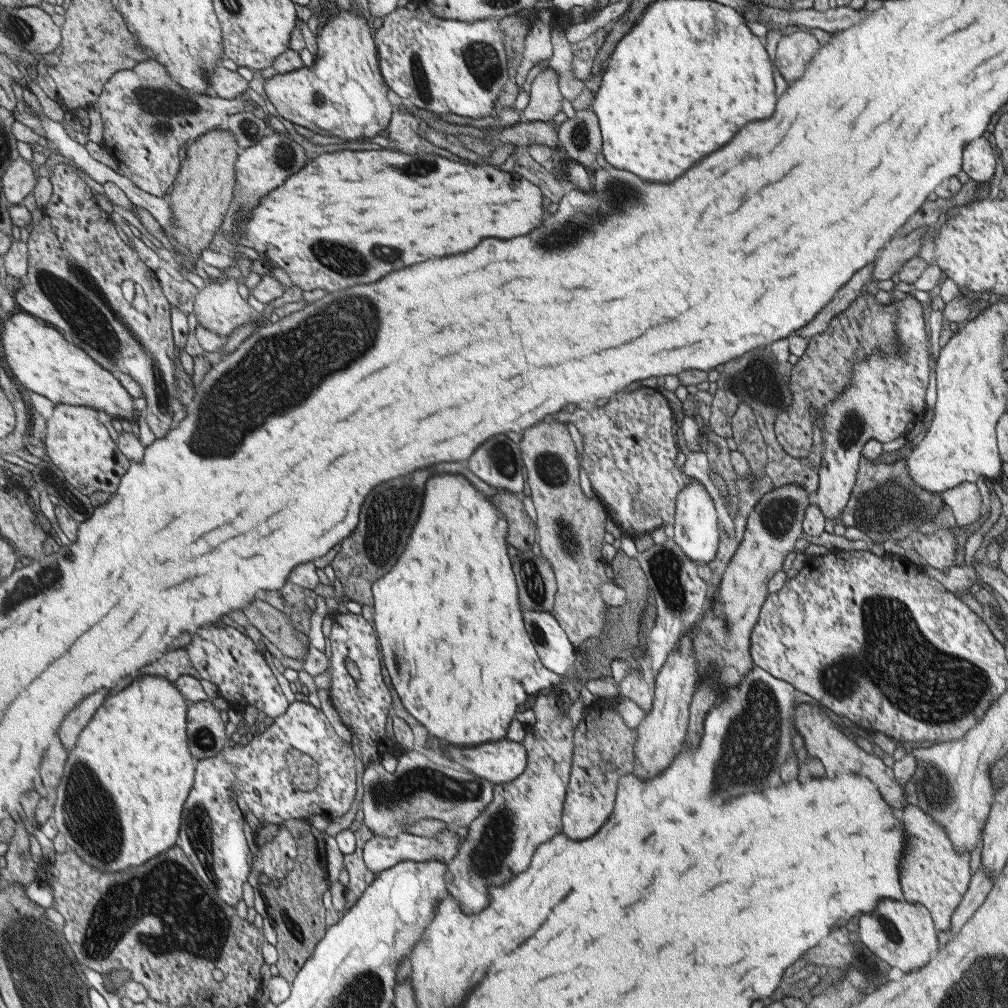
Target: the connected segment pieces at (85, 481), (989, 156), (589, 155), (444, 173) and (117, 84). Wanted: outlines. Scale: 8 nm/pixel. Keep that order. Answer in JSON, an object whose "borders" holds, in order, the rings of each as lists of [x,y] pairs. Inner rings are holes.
{"borders":[[[[58,404],[54,416],[49,419],[47,431],[49,434],[44,446],[52,462],[66,473],[70,484],[87,496],[101,490],[111,494],[118,493],[124,476],[132,468],[132,459],[112,438],[108,426],[100,420],[98,409],[82,405]]],[[[981,137],[966,144],[962,168],[972,180],[990,181],[996,170],[996,154],[986,138]]],[[[592,107],[576,111],[574,118],[567,118],[557,130],[558,145],[566,150],[568,158],[581,161],[592,170],[597,168],[596,156],[602,151],[599,118]]],[[[344,150],[344,152],[334,152],[334,154],[324,154],[318,160],[312,162],[312,166],[306,166],[304,172],[292,176],[282,188],[278,188],[278,192],[272,192],[270,196],[266,196],[266,200],[262,200],[262,204],[253,210],[253,217],[247,218],[245,224],[245,235],[239,240],[242,245],[248,248],[256,248],[261,254],[260,260],[267,265],[269,260],[273,260],[275,264],[283,267],[295,285],[304,289],[304,291],[313,291],[320,288],[328,290],[328,292],[338,292],[338,290],[346,290],[358,284],[372,284],[378,282],[380,278],[384,278],[386,274],[418,264],[418,262],[426,262],[430,258],[442,258],[442,256],[450,256],[450,254],[460,254],[460,252],[468,252],[472,248],[476,248],[480,244],[482,238],[514,238],[514,236],[524,236],[530,234],[534,228],[540,226],[542,216],[544,216],[544,208],[542,208],[542,192],[538,186],[530,184],[526,178],[522,178],[517,172],[508,173],[502,170],[496,170],[492,166],[468,166],[468,164],[460,164],[460,162],[452,162],[434,154],[402,154],[402,152],[390,152],[390,150],[362,150],[362,152],[354,152],[354,150]],[[318,242],[336,242],[336,244],[344,244],[352,250],[356,250],[362,260],[364,260],[364,274],[358,272],[358,280],[350,280],[348,276],[328,268],[326,264],[322,264],[318,260],[318,256],[314,254],[314,244]]],[[[150,58],[142,62],[136,69],[118,72],[117,76],[110,79],[106,85],[106,92],[100,97],[96,105],[100,107],[103,121],[103,148],[112,151],[110,154],[120,164],[124,174],[133,179],[140,187],[159,197],[167,197],[177,182],[184,161],[180,158],[180,150],[189,147],[198,141],[207,132],[219,129],[228,116],[238,114],[242,111],[254,112],[258,118],[267,118],[264,110],[256,101],[249,98],[247,94],[241,95],[234,100],[225,99],[212,93],[197,93],[170,76],[169,69],[159,60]]]]}

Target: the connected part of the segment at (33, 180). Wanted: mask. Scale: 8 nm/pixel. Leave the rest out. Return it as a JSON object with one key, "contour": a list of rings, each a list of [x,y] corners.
{"contour":[[[20,158],[12,163],[4,177],[5,190],[8,198],[15,205],[23,202],[34,192],[38,184],[38,176],[32,162]]]}

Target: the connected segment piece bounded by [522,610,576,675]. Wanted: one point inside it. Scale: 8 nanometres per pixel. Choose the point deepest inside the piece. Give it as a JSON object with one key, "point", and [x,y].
{"point":[557,653]}

